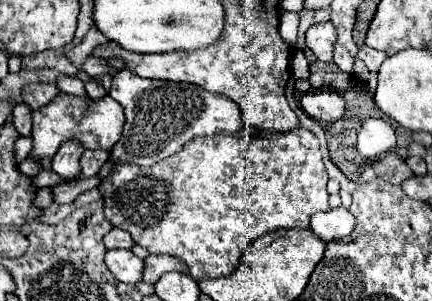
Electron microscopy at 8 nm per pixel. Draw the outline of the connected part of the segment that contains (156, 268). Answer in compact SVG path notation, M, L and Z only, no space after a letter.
M160 254L160 256L148 256L146 260L146 268L144 268L144 282L154 284L162 274L166 272L186 272L188 274L188 266L182 260L176 260L174 256L168 254Z

